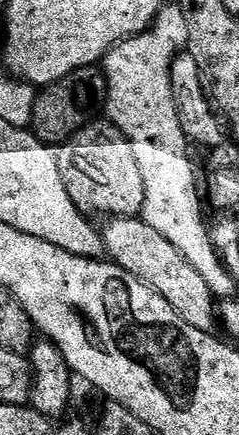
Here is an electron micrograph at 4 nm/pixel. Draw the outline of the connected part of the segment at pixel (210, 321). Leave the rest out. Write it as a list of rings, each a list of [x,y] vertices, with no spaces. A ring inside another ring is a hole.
[[[141,216],[111,218],[105,225],[102,229],[105,254],[113,264],[128,271],[128,275],[140,279],[140,283],[156,291],[156,295],[168,299],[168,303],[172,303],[172,311],[176,311],[184,323],[205,333],[215,328],[216,298],[208,283],[204,283],[200,271],[196,271],[196,267],[192,267],[192,263],[188,263],[188,259],[184,259],[184,255],[180,255],[180,251],[176,251],[168,239],[164,239],[164,235],[160,235],[160,231],[148,227]]]

